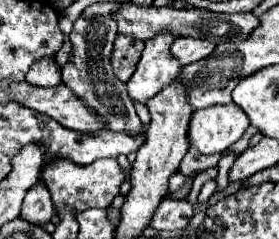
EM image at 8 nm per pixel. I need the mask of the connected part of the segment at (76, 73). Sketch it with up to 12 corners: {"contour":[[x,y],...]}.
{"contour":[[77,18],[63,84],[111,132],[143,124],[109,56],[117,24]]}

